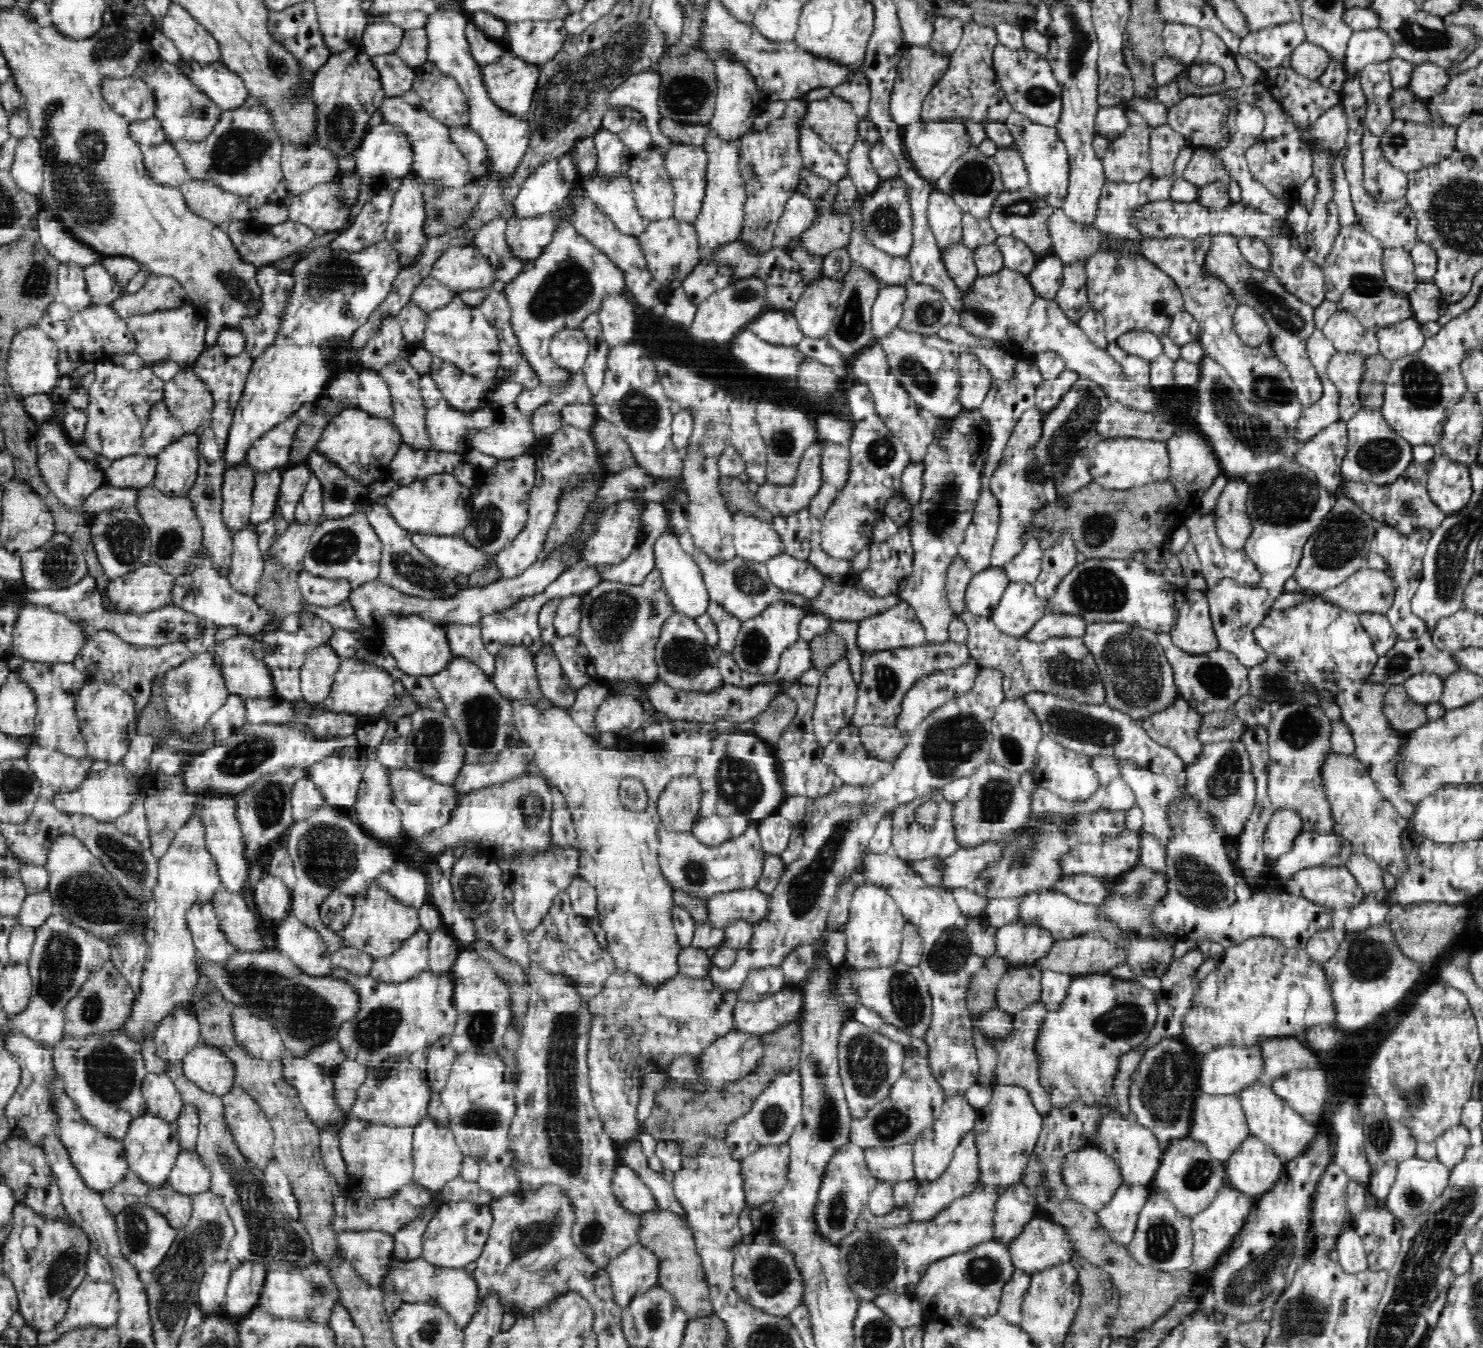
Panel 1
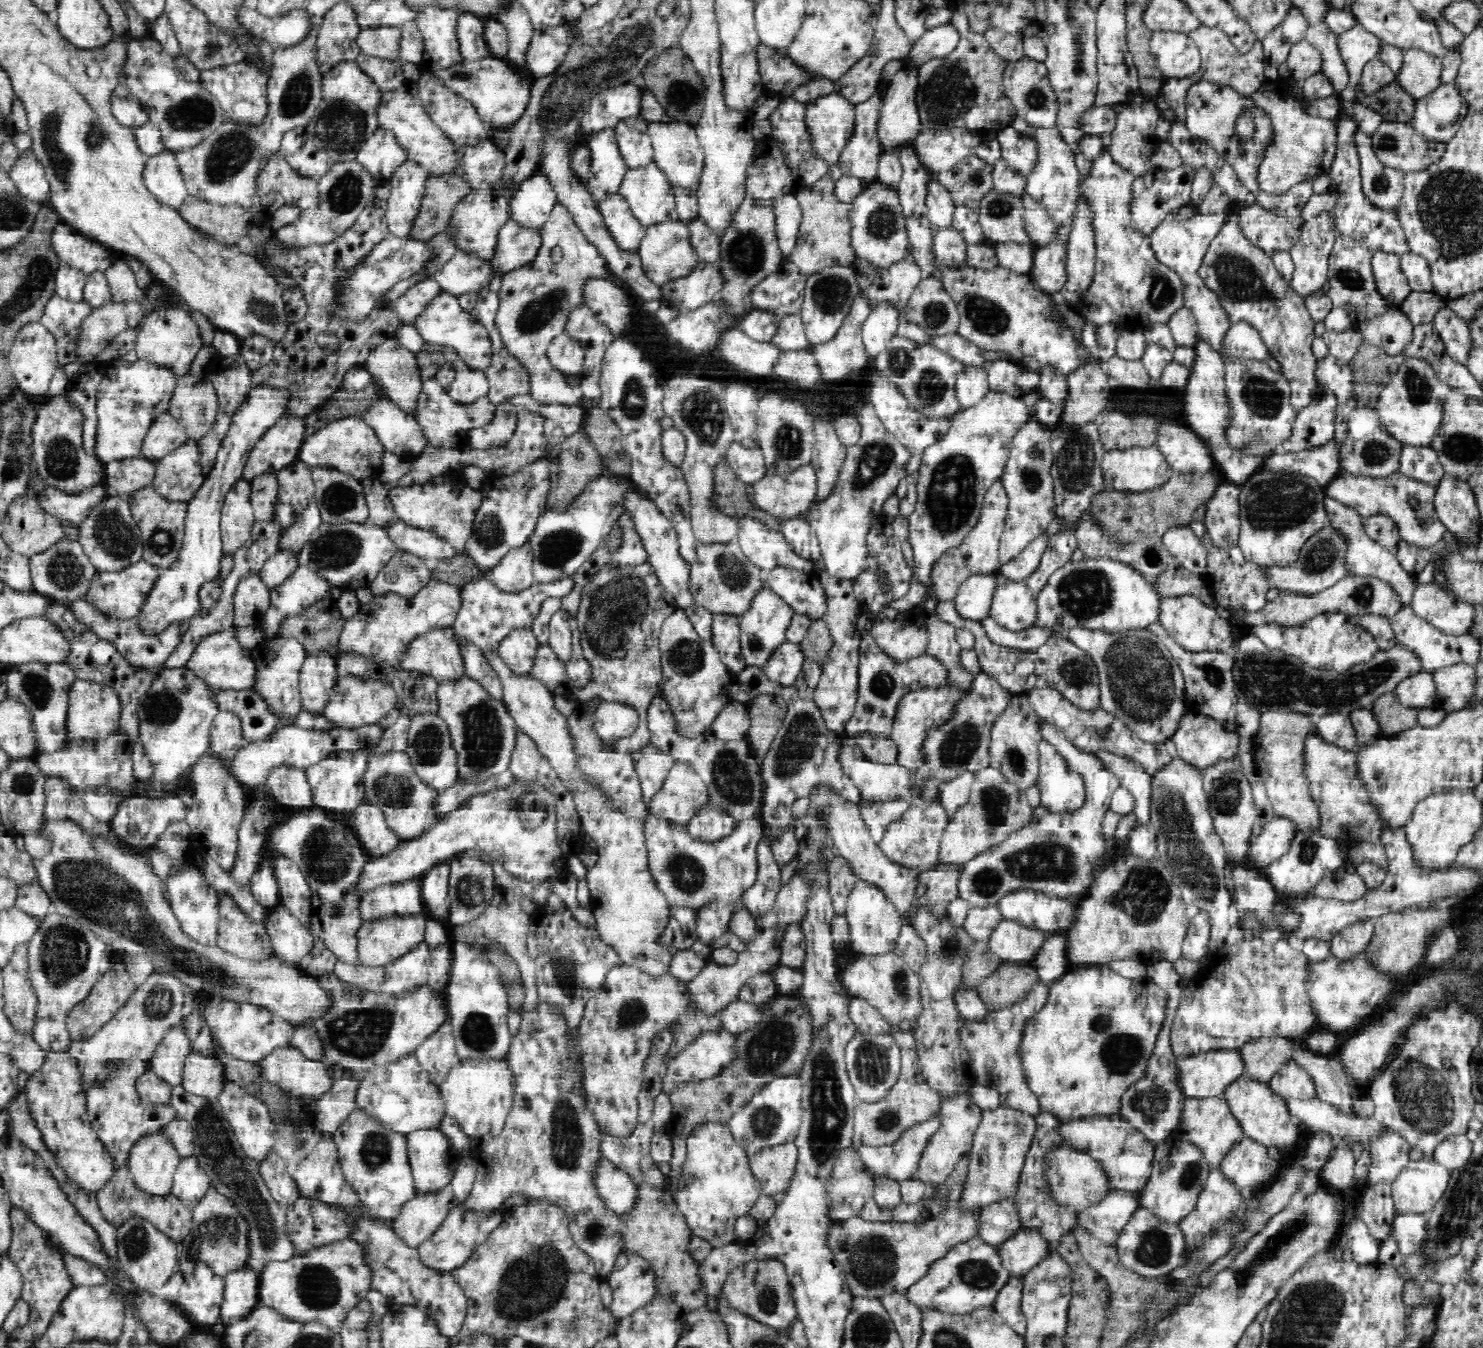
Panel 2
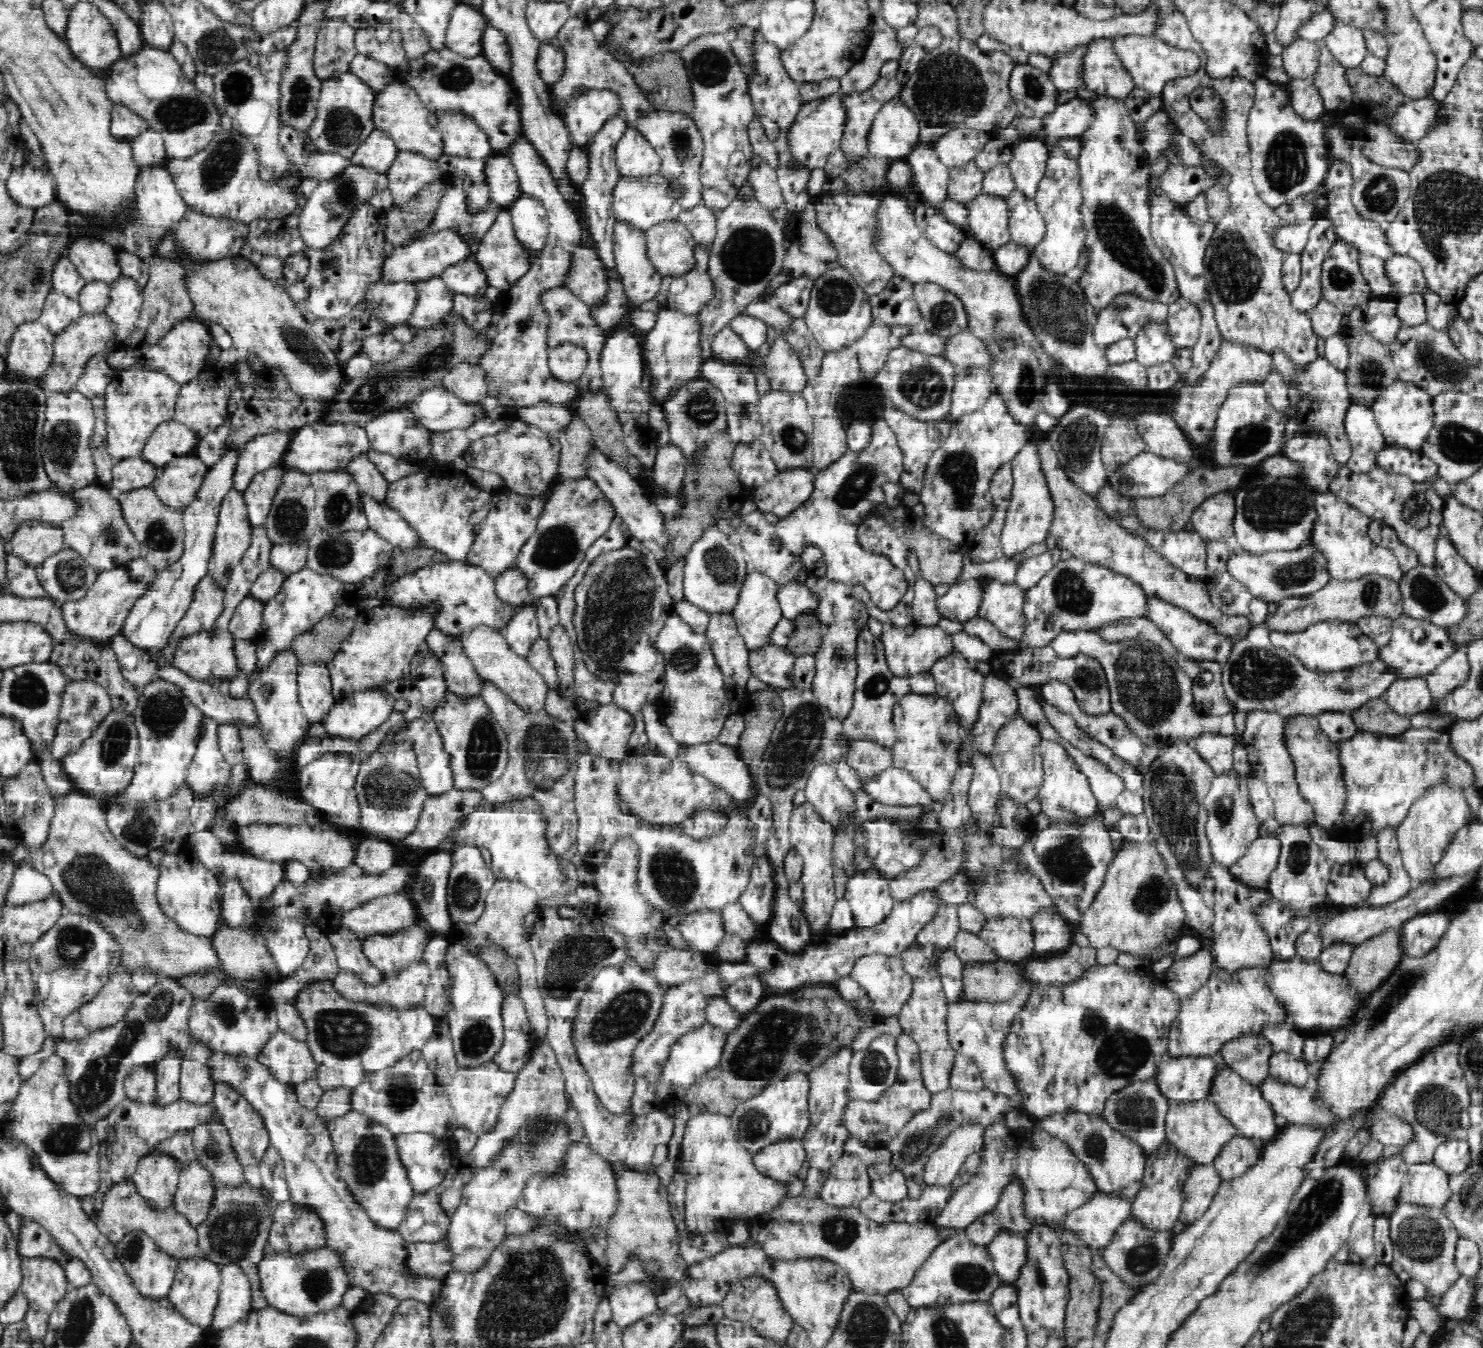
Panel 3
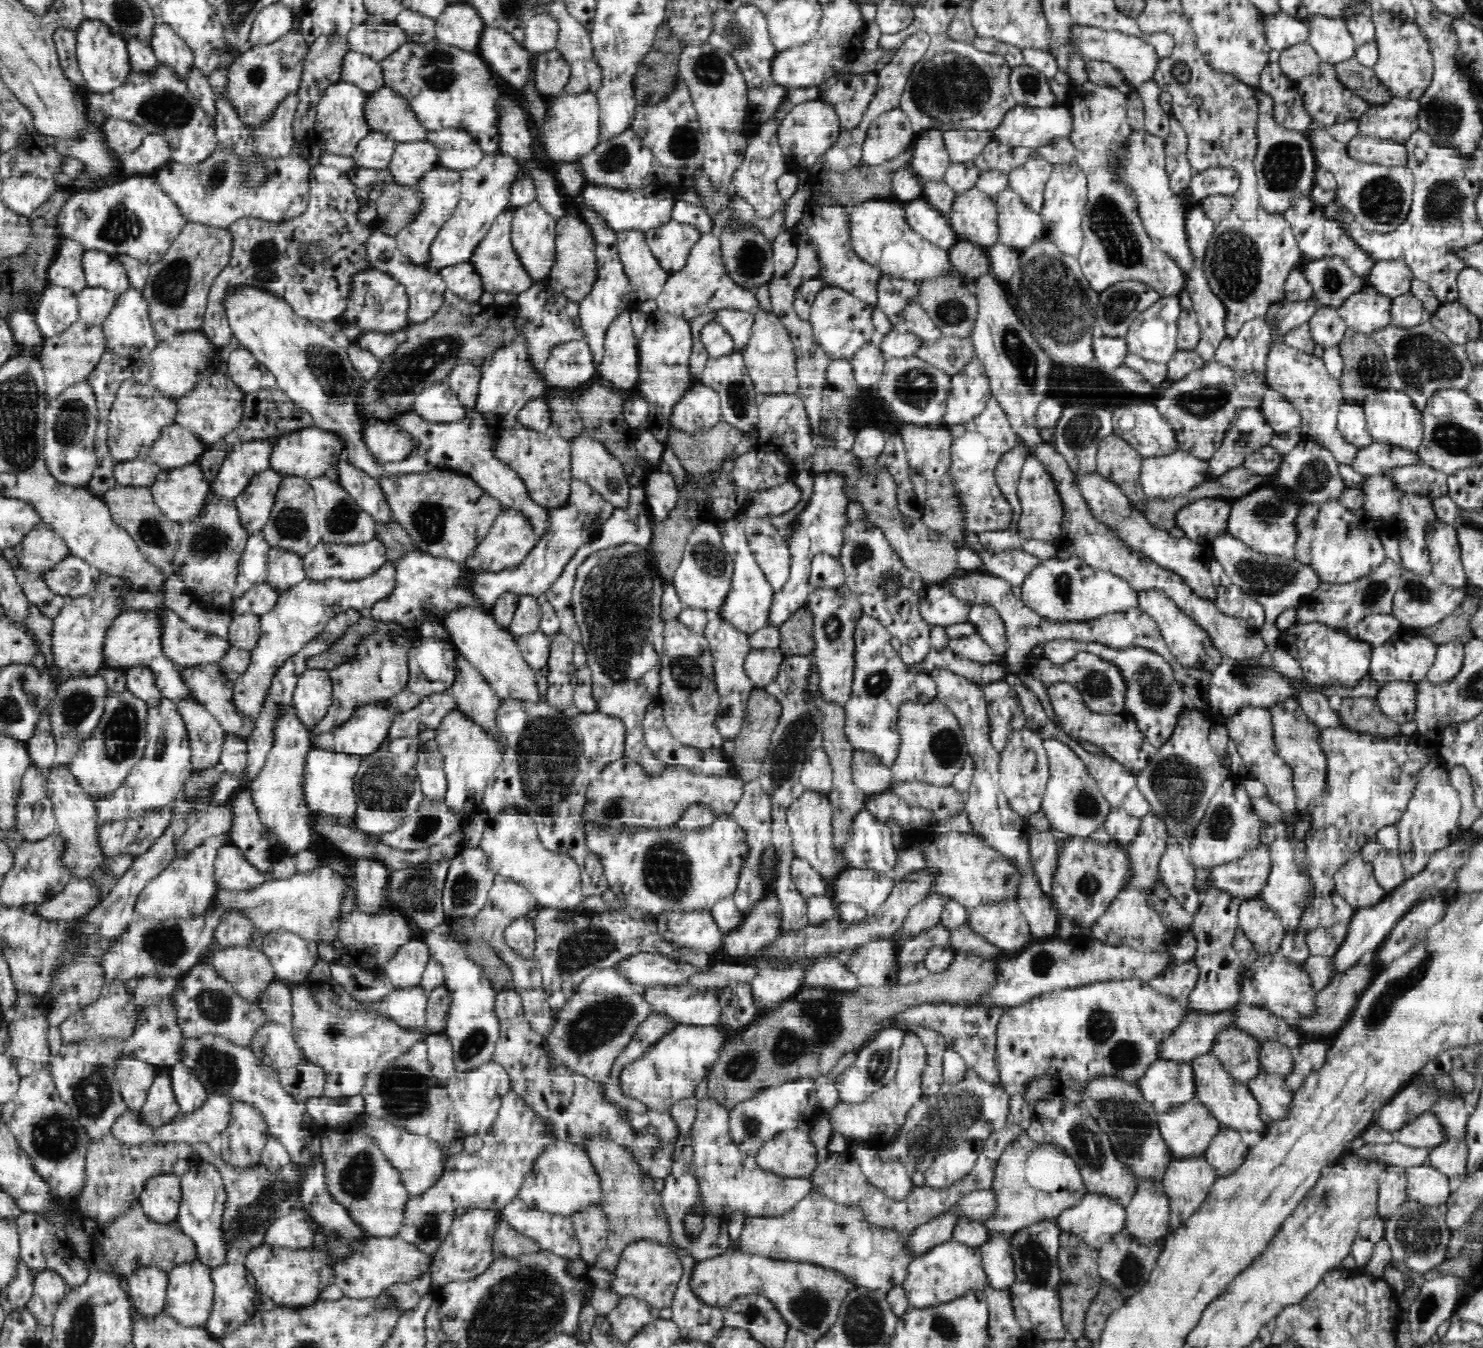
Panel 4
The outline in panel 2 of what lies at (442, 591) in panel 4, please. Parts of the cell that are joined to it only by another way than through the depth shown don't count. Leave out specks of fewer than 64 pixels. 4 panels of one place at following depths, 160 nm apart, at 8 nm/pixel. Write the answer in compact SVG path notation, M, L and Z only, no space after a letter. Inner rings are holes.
M482 573L478 578L474 578L474 582L466 582L459 586L461 604L452 627L454 637L460 646L472 645L480 650L498 649L508 631L516 626L532 627L536 616L542 609L542 604L548 598L564 598L572 590L572 586L574 586L574 578L571 577L554 583L534 583L530 589L517 594L504 593L492 583L488 573Z

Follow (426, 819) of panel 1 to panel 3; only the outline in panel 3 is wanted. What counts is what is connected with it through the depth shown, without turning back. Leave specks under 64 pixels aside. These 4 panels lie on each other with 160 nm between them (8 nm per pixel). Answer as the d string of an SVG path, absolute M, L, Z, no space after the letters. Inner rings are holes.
M398 750L390 754L374 751L361 760L355 789L360 811L357 829L389 841L398 840L414 830L423 802L430 796L421 783L416 756Z

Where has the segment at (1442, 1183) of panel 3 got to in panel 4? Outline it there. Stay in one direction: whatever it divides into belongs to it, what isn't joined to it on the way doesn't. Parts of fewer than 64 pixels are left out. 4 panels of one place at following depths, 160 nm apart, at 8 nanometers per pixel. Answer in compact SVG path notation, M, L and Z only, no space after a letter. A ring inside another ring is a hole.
M1429 1164L1405 1170L1408 1177L1408 1199L1427 1206L1439 1207L1448 1201L1454 1181Z

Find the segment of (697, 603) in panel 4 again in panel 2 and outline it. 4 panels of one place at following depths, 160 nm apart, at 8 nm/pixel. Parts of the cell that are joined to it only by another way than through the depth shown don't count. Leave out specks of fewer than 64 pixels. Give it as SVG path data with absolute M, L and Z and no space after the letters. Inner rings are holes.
M736 541L732 542L698 542L697 560L689 565L690 595L694 605L703 607L713 616L732 614L740 616L750 608L754 594L762 588L764 575L757 566L747 560L747 556Z

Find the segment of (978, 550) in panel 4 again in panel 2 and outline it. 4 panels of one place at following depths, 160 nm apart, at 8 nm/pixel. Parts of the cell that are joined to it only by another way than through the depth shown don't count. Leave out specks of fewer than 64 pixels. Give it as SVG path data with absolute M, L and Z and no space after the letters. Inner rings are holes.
M1071 528L1056 534L1056 536L1049 537L1039 566L1024 581L1026 587L1035 594L1040 592L1046 586L1048 578L1054 574L1054 571L1071 560L1072 553L1076 548L1077 540L1073 537Z

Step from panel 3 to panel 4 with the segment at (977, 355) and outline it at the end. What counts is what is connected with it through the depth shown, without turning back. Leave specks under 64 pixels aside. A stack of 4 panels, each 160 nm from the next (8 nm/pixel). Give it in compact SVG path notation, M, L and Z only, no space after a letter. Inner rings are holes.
M943 335L934 344L920 343L912 355L952 377L970 361L974 355L974 346L970 338Z

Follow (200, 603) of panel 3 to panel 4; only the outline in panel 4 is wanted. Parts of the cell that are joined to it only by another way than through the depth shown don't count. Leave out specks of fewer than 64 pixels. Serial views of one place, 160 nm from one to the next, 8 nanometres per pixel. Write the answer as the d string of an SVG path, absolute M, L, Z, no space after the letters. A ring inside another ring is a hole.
M174 575L167 578L165 588L167 588L165 591L167 594L162 597L165 598L165 604L185 622L188 622L193 629L208 631L222 641L228 641L228 632L232 622L228 609L216 612L200 607L188 595L188 589L184 587L184 583L180 583Z

